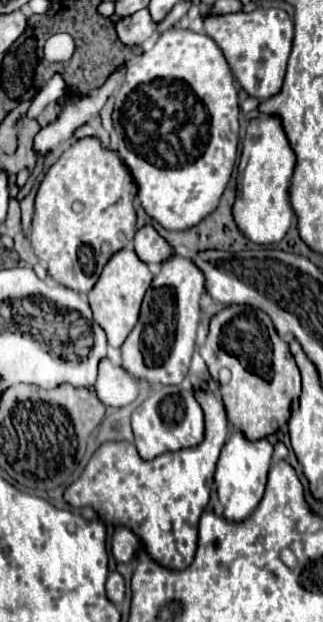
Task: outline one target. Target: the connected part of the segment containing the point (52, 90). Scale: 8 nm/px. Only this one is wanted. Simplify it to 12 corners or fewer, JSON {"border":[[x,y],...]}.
{"border":[[55,75],[34,97],[27,119],[35,119],[43,107],[67,91],[61,75]]}

